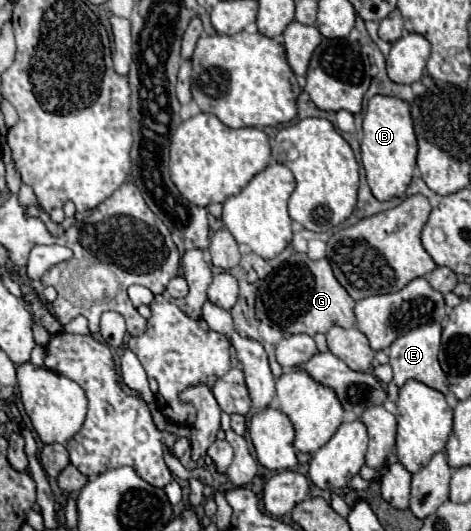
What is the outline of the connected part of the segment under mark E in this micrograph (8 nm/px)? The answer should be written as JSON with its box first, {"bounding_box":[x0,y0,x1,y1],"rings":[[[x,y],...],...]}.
{"bounding_box":[388,323,448,393],"rings":[[[428,323],[422,327],[416,327],[408,333],[404,333],[402,337],[398,337],[390,349],[388,349],[388,357],[390,357],[390,367],[394,371],[394,383],[398,387],[402,387],[408,379],[416,379],[432,389],[438,389],[442,393],[448,393],[448,383],[446,383],[446,375],[440,369],[438,363],[438,347],[440,347],[440,333],[442,327],[440,323]]]}

